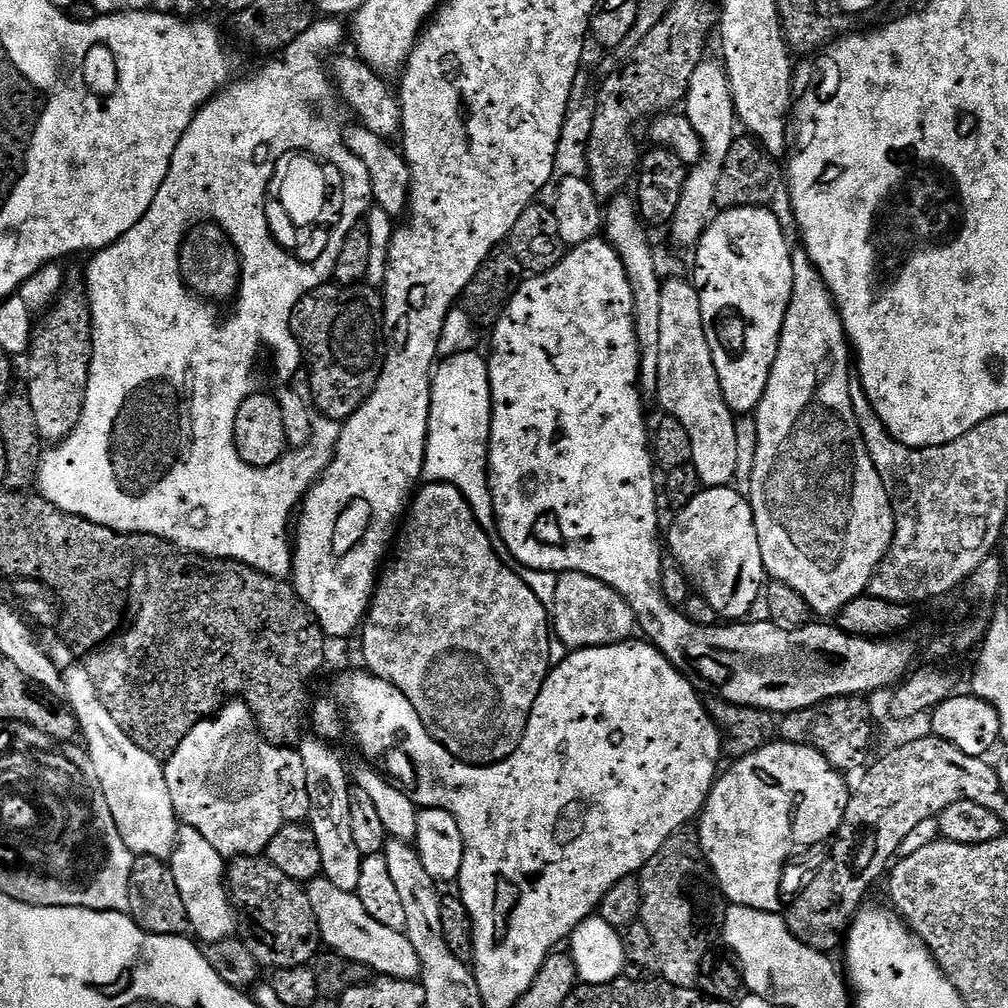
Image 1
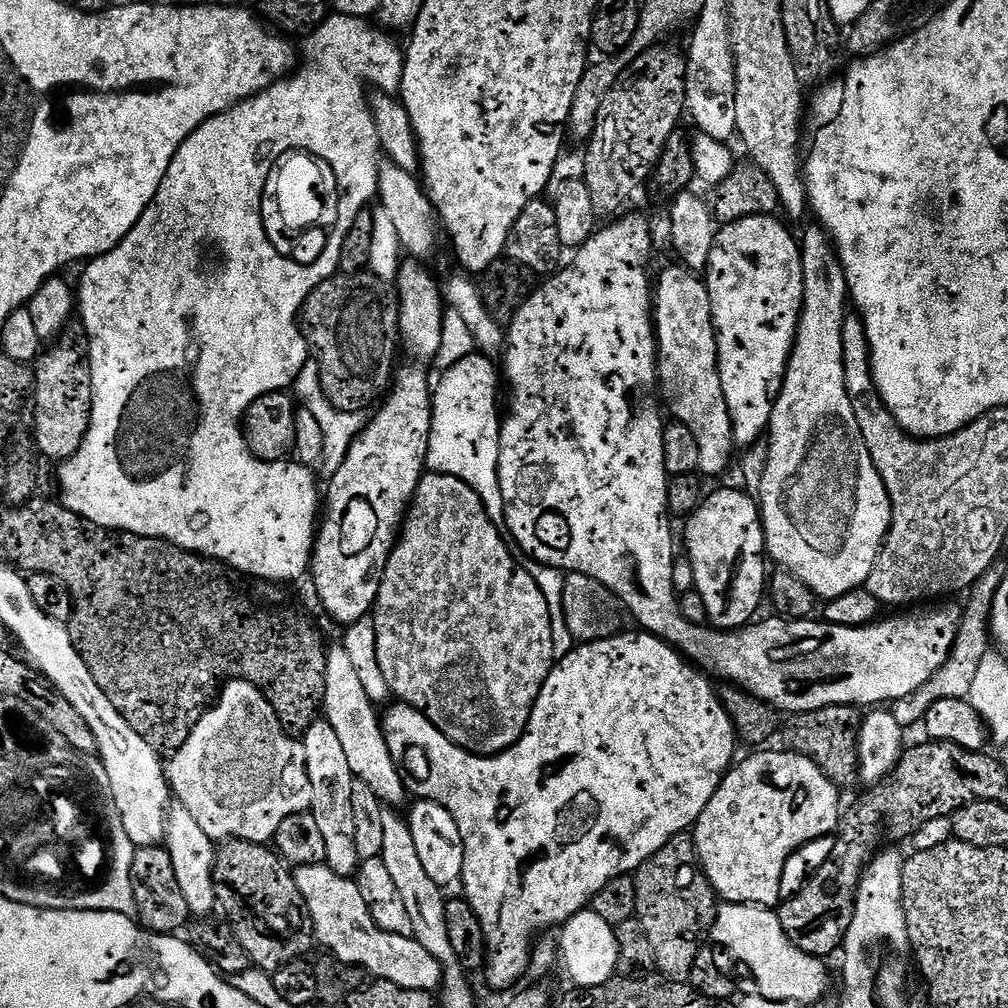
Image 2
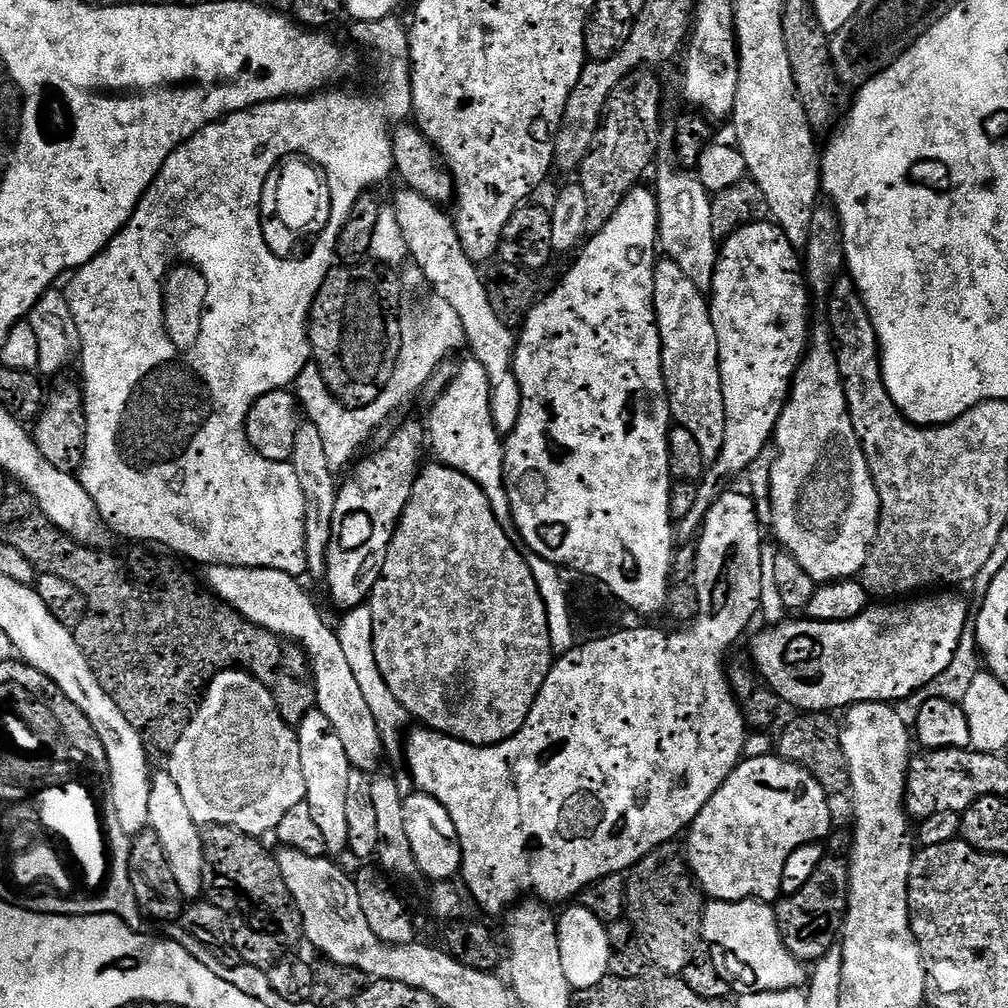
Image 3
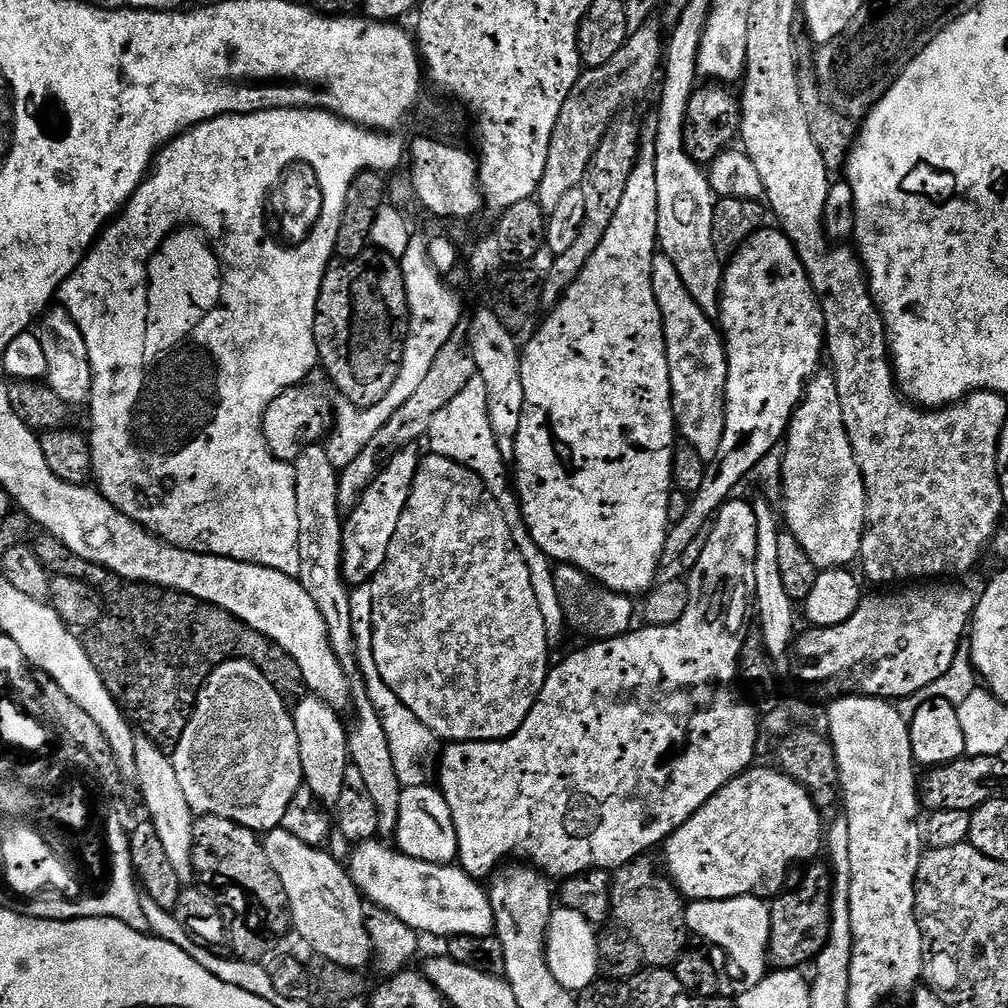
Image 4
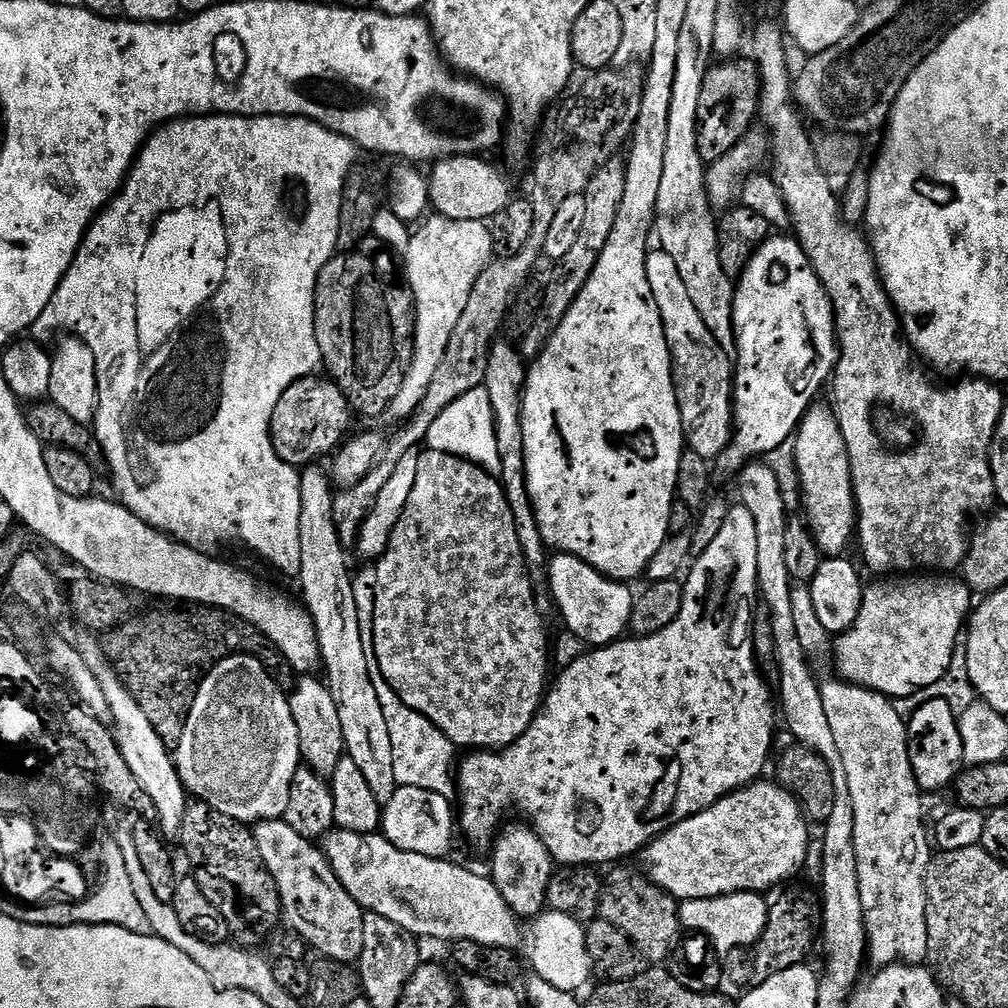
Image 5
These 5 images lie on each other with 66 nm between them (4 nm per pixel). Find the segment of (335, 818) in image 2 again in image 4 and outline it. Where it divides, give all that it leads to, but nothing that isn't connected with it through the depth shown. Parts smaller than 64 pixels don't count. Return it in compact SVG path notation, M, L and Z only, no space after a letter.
M308 694L305 697L292 712L292 721L298 730L298 750L302 758L304 784L321 805L336 806L339 805L340 796L344 793L344 779L350 766L348 754L350 732L347 727L344 729L344 724L340 721L341 713L337 709L331 708L317 696Z

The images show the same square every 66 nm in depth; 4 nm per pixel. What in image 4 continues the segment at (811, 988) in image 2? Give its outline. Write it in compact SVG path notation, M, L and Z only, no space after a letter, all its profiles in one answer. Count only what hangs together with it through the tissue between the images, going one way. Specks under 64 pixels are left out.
M739 896L725 900L693 900L686 907L688 931L693 937L701 936L709 940L726 955L753 981L764 979L769 971L770 945L772 942L772 910L761 897Z

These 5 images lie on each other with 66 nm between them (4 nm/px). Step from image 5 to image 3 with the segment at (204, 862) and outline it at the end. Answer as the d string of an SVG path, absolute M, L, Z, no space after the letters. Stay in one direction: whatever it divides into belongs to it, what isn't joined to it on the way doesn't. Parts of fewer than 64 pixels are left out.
M212 826L204 836L204 860L212 860L212 868L220 868L224 876L232 876L232 880L236 880L236 884L248 892L248 898L260 904L260 912L268 912L268 916L280 924L280 944L240 944L240 948L244 948L244 956L248 956L248 964L267 970L276 961L289 955L293 951L292 947L305 939L305 934L302 914L293 902L290 890L286 890L286 882L276 857L260 844L263 843L257 837L247 836L244 832Z

